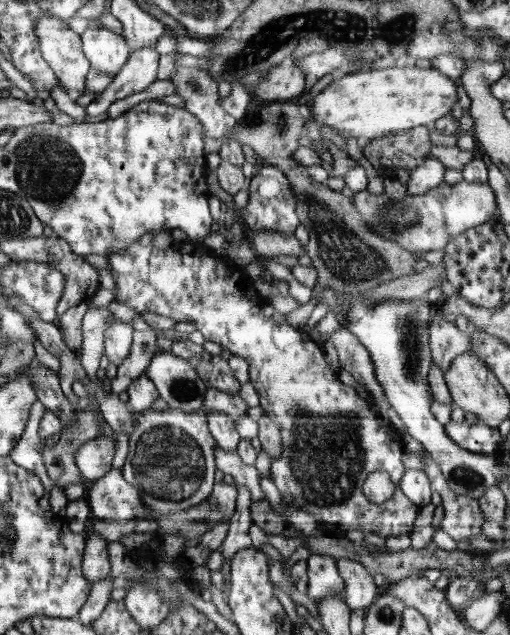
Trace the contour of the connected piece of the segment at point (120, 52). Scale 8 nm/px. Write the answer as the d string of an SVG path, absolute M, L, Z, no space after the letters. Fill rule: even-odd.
M93 21L80 37L90 68L99 72L117 74L131 55L125 38L107 30L98 21Z

